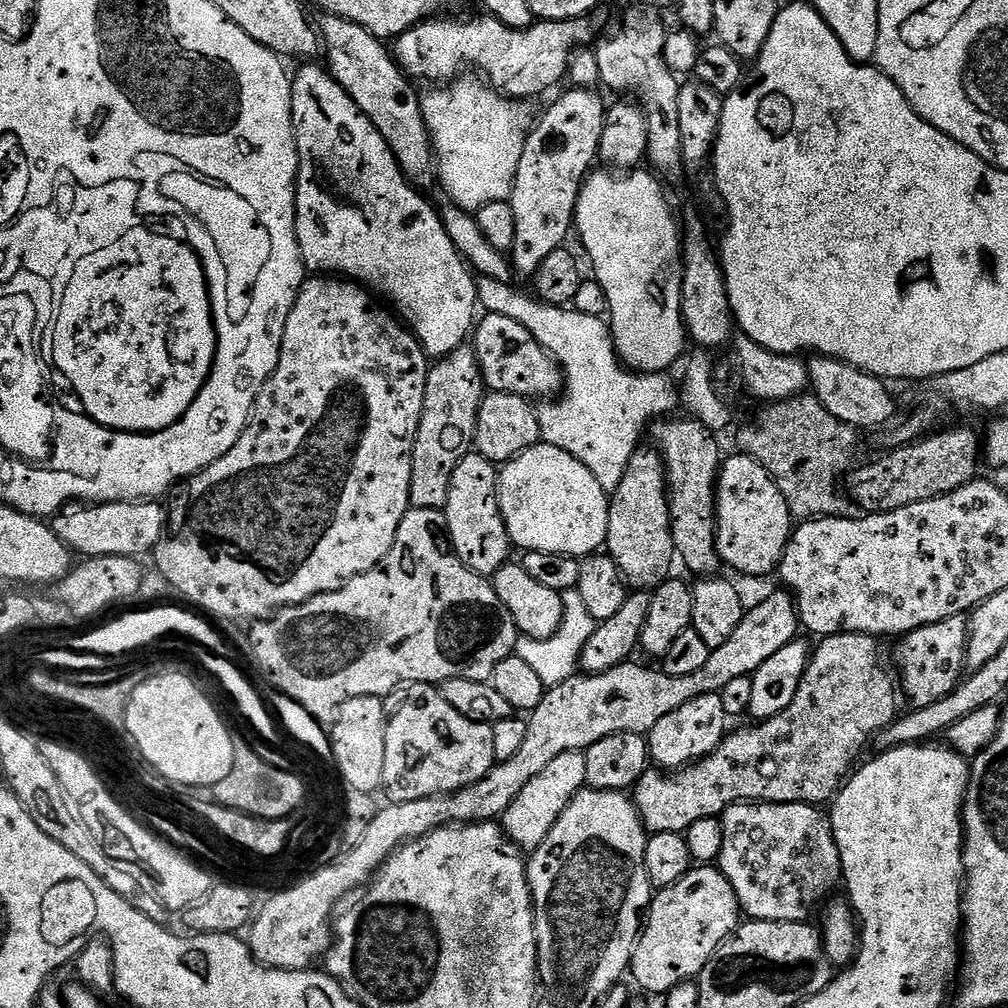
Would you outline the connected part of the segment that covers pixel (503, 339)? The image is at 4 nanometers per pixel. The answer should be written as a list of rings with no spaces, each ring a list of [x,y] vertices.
[[[489,312],[479,317],[474,328],[474,340],[475,336],[474,347],[480,369],[484,371],[485,389],[525,398],[556,398],[563,393],[563,368],[544,350],[538,338],[534,338],[534,334],[530,334],[530,330],[522,326],[522,322],[506,318],[506,314]]]

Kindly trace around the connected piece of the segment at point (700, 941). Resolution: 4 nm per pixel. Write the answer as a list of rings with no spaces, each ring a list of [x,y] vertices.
[[[696,866],[686,873],[674,886],[661,888],[653,895],[648,906],[646,919],[638,937],[636,948],[632,951],[630,976],[636,979],[636,984],[644,992],[653,992],[663,997],[674,986],[695,981],[706,962],[722,946],[725,940],[736,931],[742,920],[742,909],[734,894],[734,886],[720,873],[716,866]]]

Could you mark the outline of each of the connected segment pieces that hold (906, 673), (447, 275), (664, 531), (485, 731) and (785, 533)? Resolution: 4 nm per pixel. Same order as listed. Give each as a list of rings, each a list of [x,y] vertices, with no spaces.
[[[967,615],[946,618],[930,626],[915,628],[899,637],[895,671],[898,673],[899,687],[906,700],[908,695],[909,705],[913,709],[930,706],[931,703],[946,698],[961,683],[966,672],[968,621]]]
[[[316,62],[301,63],[297,67],[300,69],[291,77],[292,125],[300,159],[300,172],[296,175],[296,237],[300,240],[300,257],[304,259],[305,269],[312,274],[339,274],[341,277],[352,282],[359,282],[377,293],[380,291],[386,299],[392,300],[391,307],[398,313],[399,319],[419,338],[424,353],[429,358],[449,356],[454,350],[465,347],[467,340],[464,339],[467,336],[469,339],[474,328],[474,321],[478,316],[476,280],[473,273],[464,257],[454,246],[454,242],[450,242],[450,234],[446,234],[439,211],[435,207],[432,209],[420,197],[423,195],[413,187],[408,177],[400,169],[400,163],[394,158],[386,138],[382,138],[382,134],[378,134],[374,122],[370,122],[370,118],[366,118],[366,114],[362,114],[362,110],[358,110],[354,98],[350,98],[350,94],[346,94],[346,90],[342,90],[342,86],[338,86],[338,82],[332,77],[332,73],[328,71],[327,67],[320,65],[319,68],[318,65],[319,63]]]
[[[641,446],[636,449],[630,458],[630,466],[626,466],[626,474],[622,474],[618,490],[610,494],[608,502],[606,552],[620,567],[620,575],[636,590],[654,590],[664,583],[673,575],[672,560],[674,564],[677,559],[664,457],[649,448]]]
[[[430,684],[401,686],[387,697],[388,725],[386,726],[386,762],[382,792],[391,803],[414,802],[418,798],[442,796],[457,792],[482,778],[497,763],[494,754],[492,724],[479,724],[454,710],[446,698],[442,698],[439,687]]]
[[[735,454],[723,461],[720,465],[720,478],[716,481],[716,545],[720,554],[721,561],[725,565],[728,564],[736,572],[741,572],[744,576],[768,576],[777,571],[780,563],[784,560],[784,551],[788,545],[788,539],[791,538],[794,531],[794,517],[792,511],[786,506],[786,498],[782,494],[782,490],[778,490],[778,486],[772,480],[772,475],[765,470],[765,468],[757,462],[753,456],[745,456],[743,454]]]

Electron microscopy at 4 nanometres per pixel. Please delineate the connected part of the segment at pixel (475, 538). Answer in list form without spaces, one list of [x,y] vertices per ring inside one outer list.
[[[475,450],[469,452],[466,458],[462,458],[462,462],[458,462],[458,470],[454,470],[450,478],[450,494],[442,511],[448,523],[446,535],[452,541],[452,550],[470,570],[490,578],[503,564],[509,563],[508,551],[513,551],[514,545],[512,539],[508,537],[506,522],[500,513],[497,465],[492,464]]]

